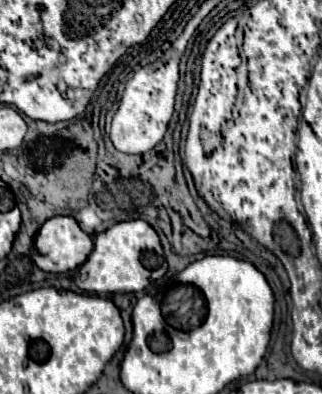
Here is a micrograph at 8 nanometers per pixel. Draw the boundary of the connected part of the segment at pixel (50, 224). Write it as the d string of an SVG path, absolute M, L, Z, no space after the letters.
M53 217L37 233L33 261L49 273L65 273L85 263L93 251L93 237L81 231L73 217Z

